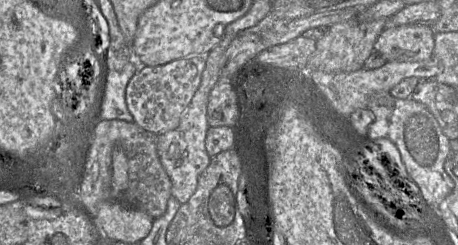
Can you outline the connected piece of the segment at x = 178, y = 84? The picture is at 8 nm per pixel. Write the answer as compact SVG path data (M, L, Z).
M187 57L161 66L145 66L137 71L125 90L126 105L134 122L154 134L176 129L200 85L205 65L206 60L201 57Z

